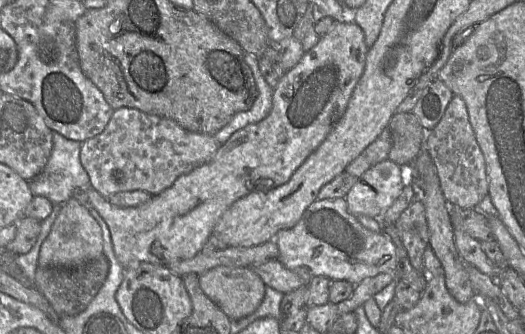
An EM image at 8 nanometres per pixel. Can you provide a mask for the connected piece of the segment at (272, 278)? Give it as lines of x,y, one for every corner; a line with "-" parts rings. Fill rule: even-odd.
278,259
254,264
250,268
261,278
266,286
283,294
307,286
311,279
287,269

